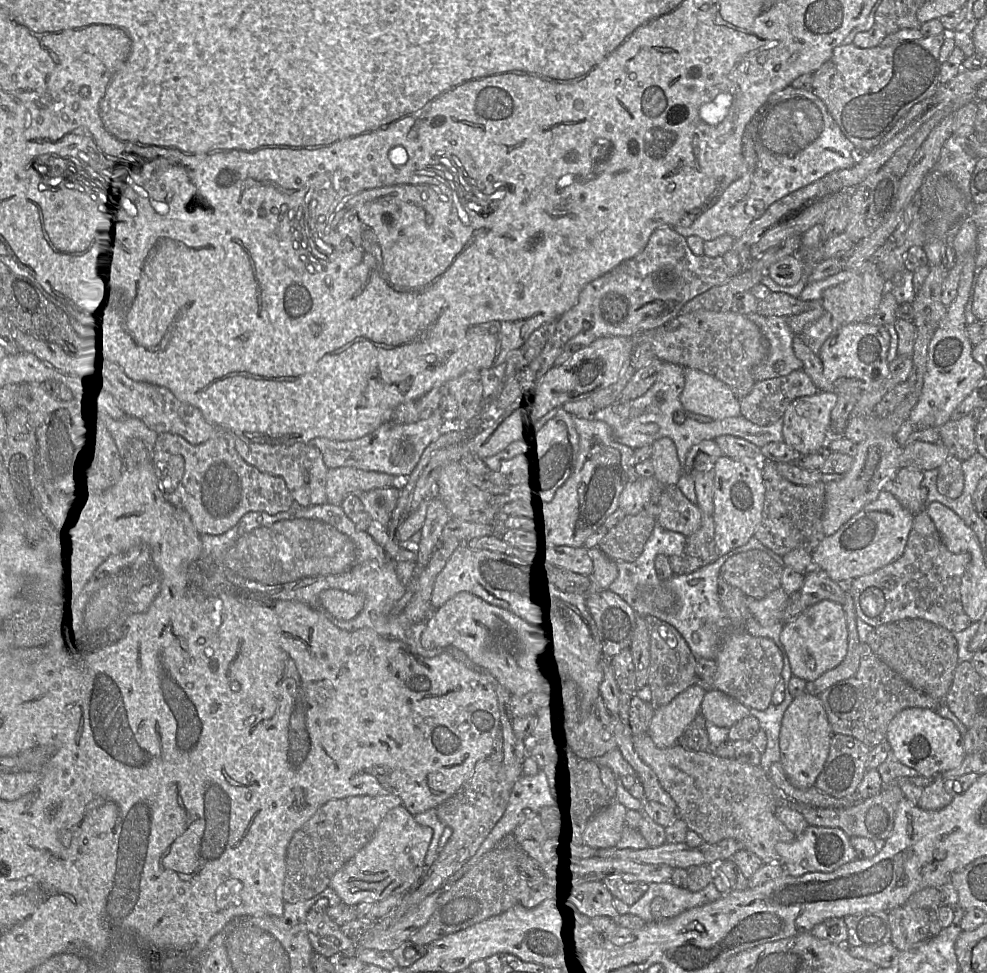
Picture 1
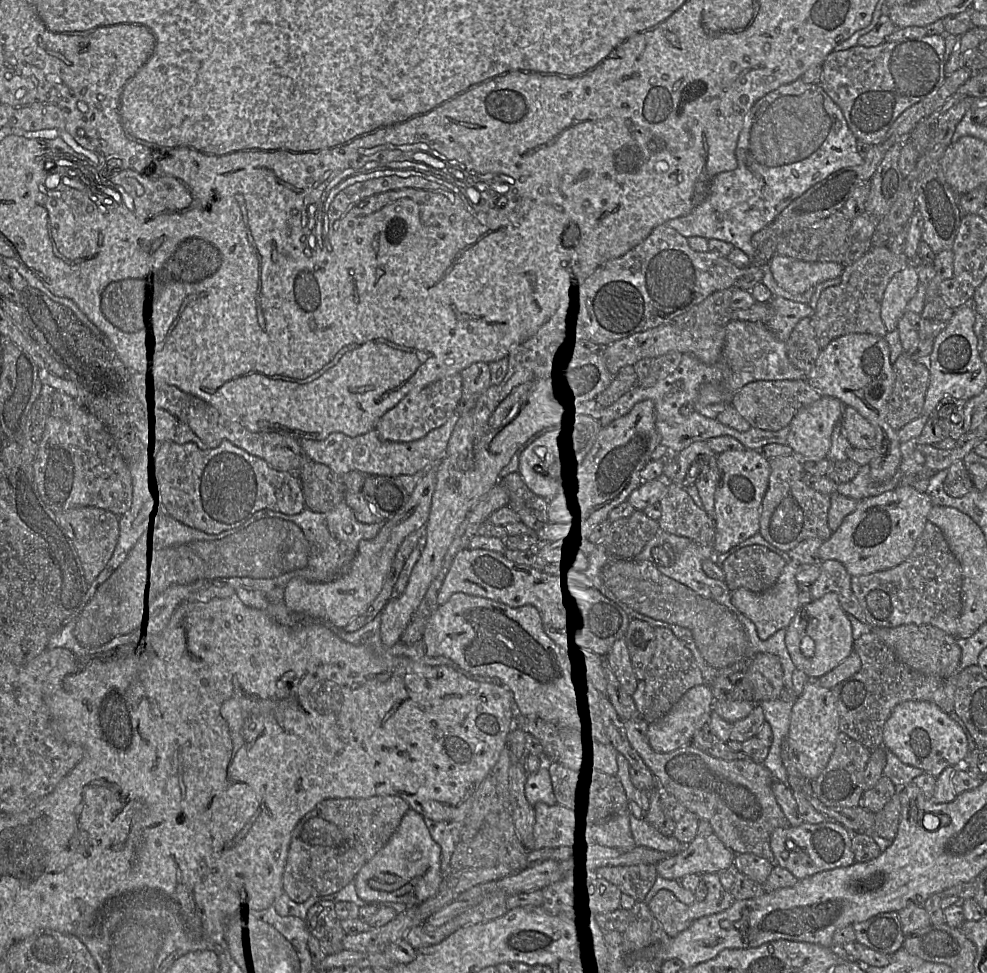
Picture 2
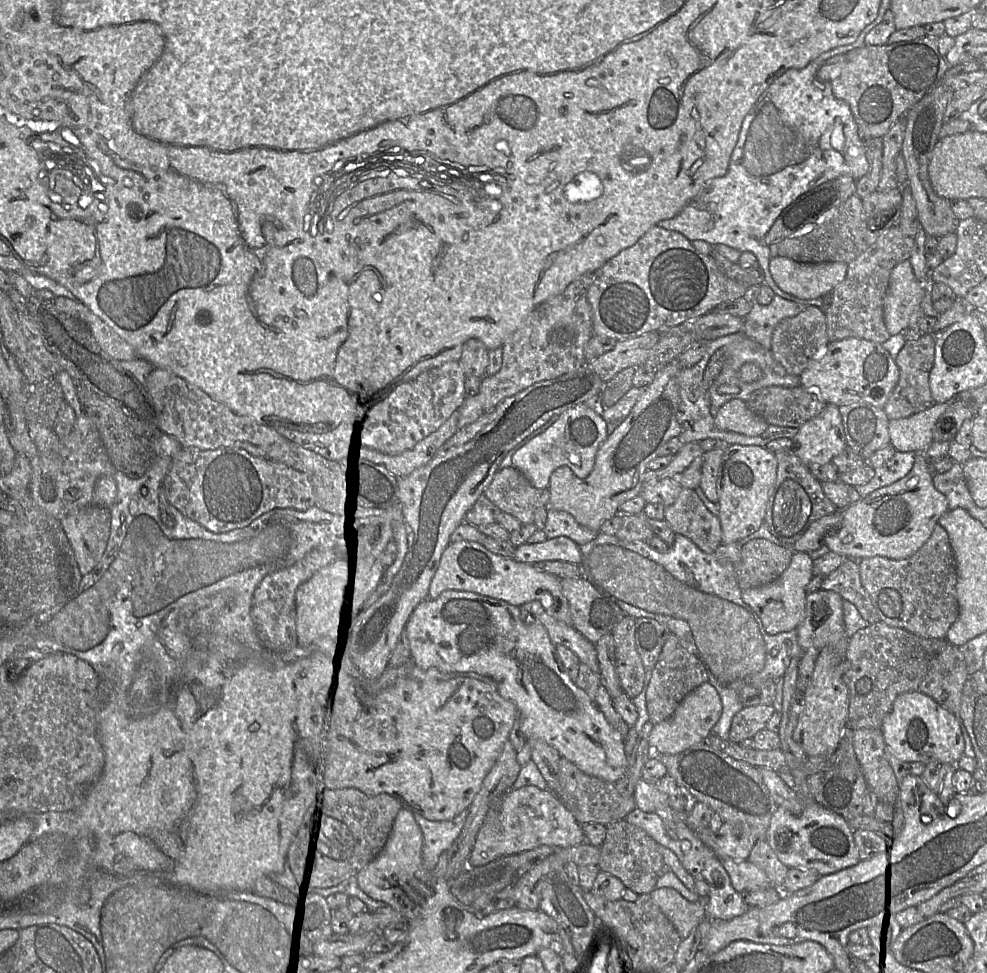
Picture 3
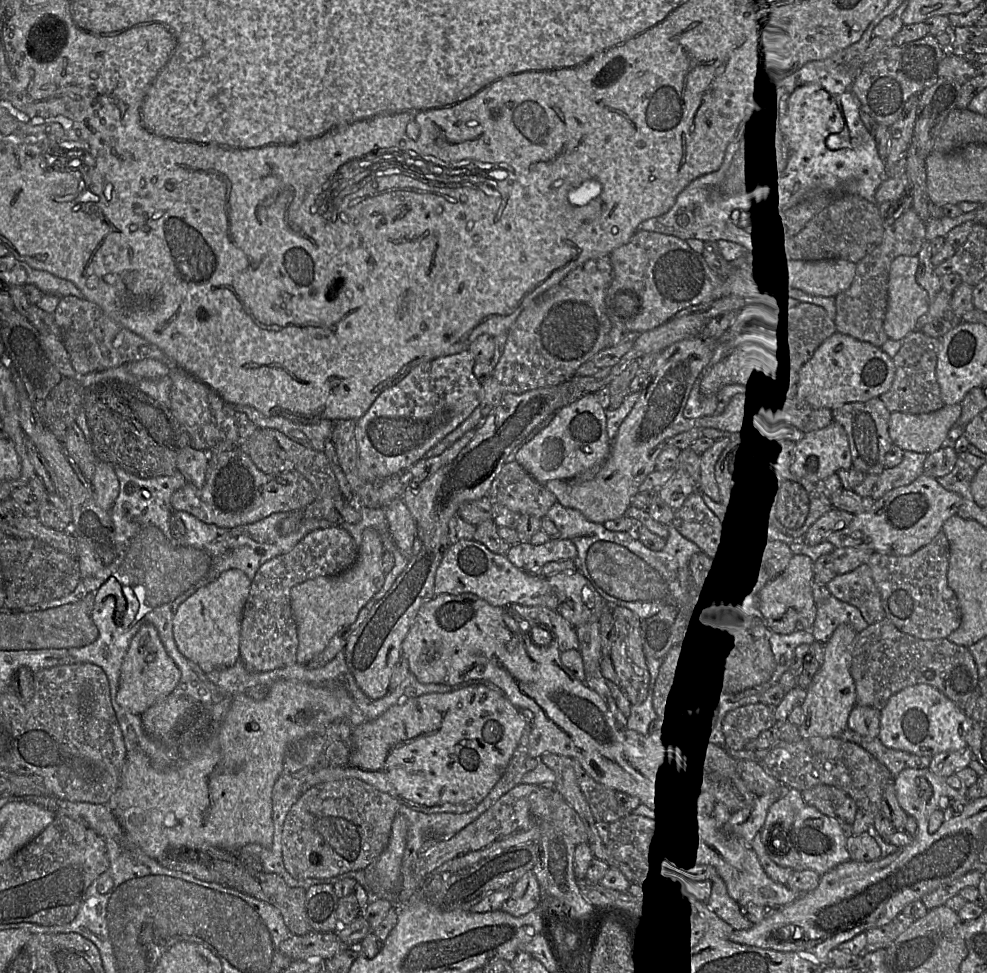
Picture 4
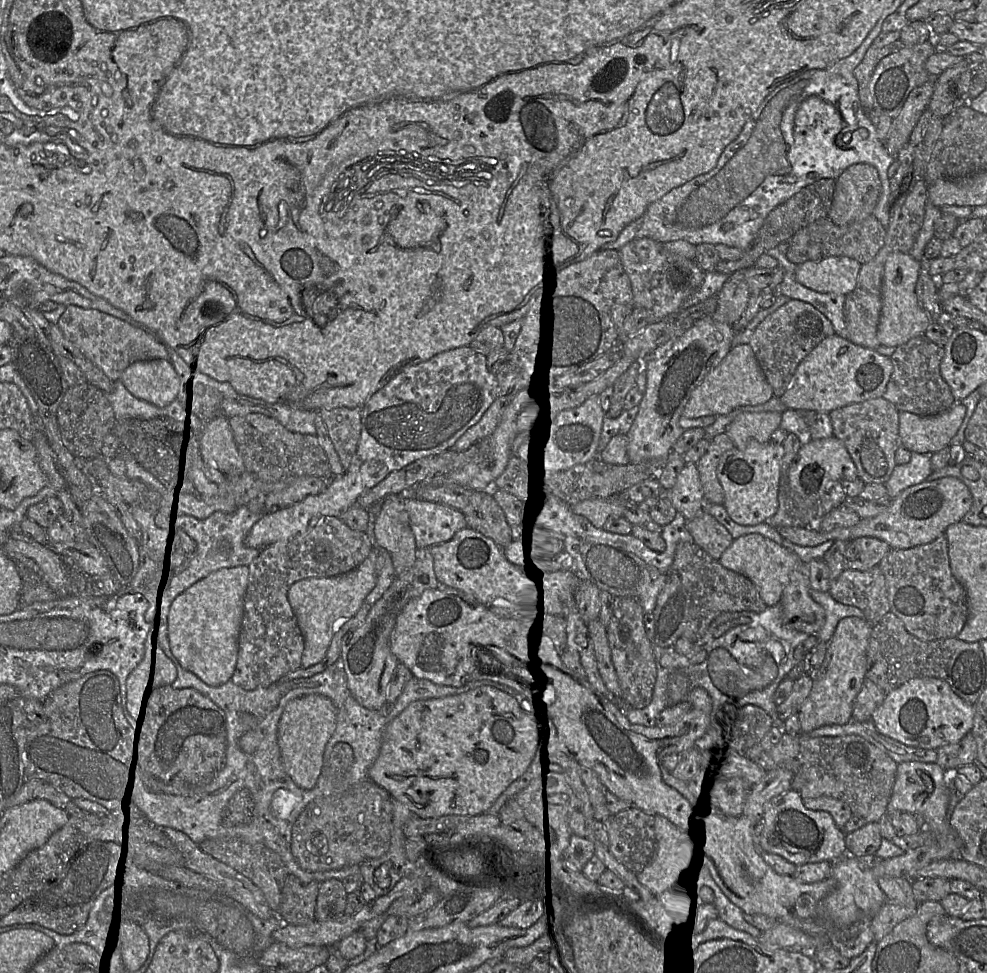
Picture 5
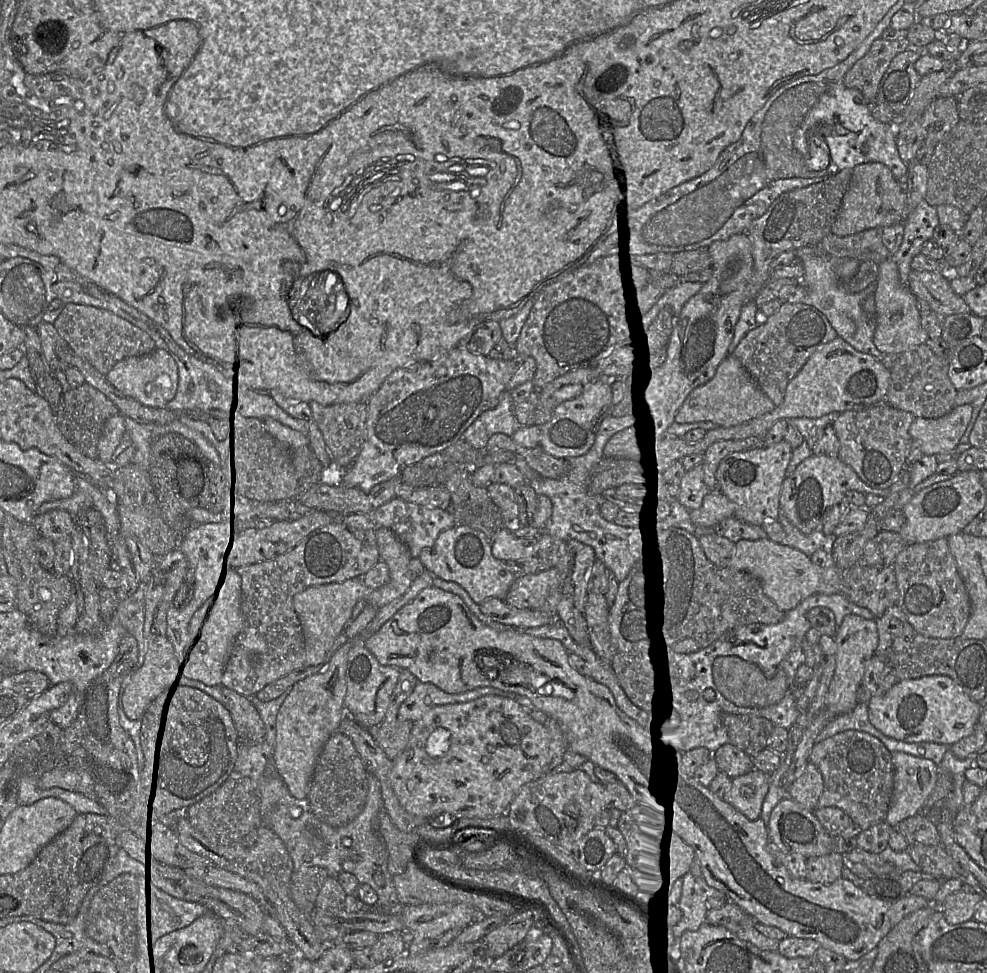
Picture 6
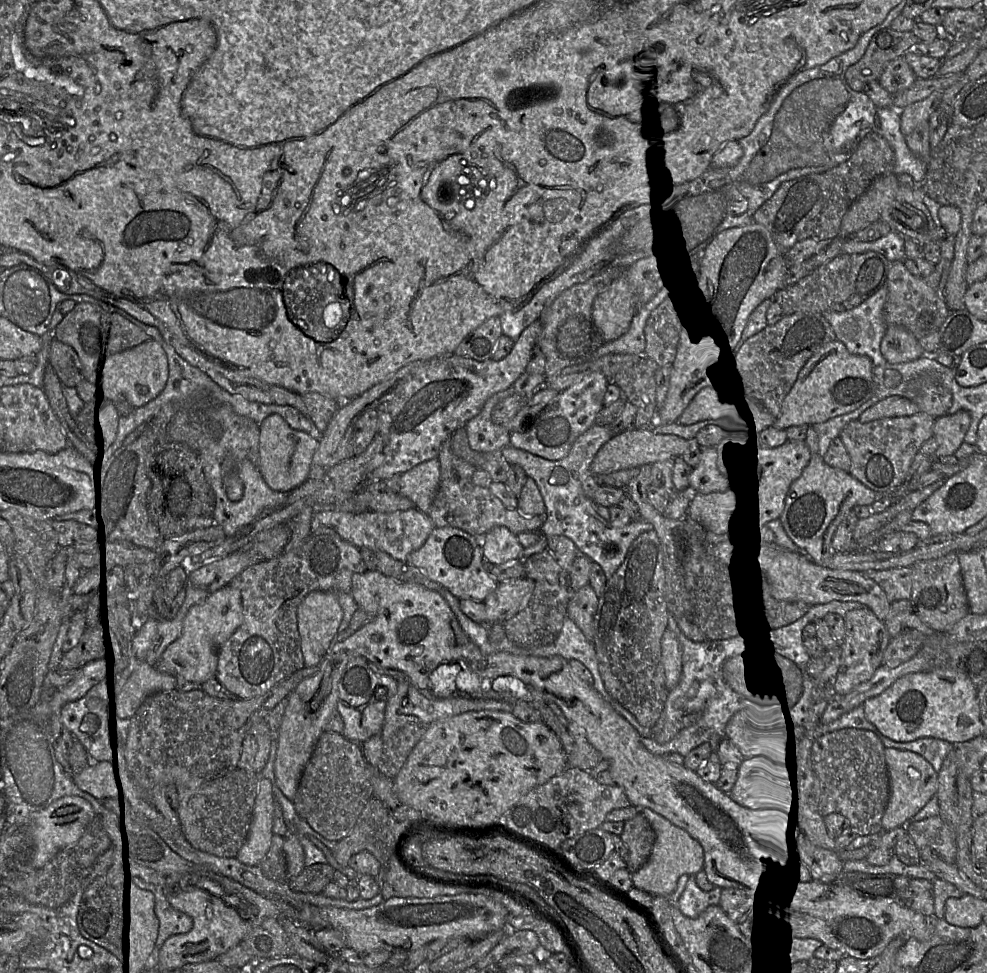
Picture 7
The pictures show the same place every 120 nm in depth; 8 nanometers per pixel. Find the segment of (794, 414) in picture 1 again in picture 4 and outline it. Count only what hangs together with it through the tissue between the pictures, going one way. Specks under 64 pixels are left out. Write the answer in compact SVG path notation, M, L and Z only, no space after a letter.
M832 421L828 426L804 433L795 441L793 471L810 483L817 483L840 469L852 467L844 428Z

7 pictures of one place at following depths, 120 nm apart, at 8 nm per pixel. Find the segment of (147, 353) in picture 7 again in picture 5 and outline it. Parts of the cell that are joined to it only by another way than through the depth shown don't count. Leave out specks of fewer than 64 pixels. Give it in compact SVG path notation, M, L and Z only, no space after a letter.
M166 359L135 361L122 372L120 381L133 396L157 406L170 404L180 389L179 377Z

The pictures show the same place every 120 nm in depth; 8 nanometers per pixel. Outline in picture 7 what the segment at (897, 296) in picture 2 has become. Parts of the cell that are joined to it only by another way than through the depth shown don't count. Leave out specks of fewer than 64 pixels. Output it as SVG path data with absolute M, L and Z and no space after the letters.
M887 326L881 340L880 351L887 362L906 363L924 356L919 340L906 328Z

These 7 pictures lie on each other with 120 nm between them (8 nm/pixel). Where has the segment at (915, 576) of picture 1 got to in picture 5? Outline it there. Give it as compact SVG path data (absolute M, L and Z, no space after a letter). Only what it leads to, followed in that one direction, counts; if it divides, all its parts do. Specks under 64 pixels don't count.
M945 533L928 544L908 549L891 549L878 566L885 577L890 612L903 622L911 635L922 641L957 637L968 619L968 603L964 587L951 573Z

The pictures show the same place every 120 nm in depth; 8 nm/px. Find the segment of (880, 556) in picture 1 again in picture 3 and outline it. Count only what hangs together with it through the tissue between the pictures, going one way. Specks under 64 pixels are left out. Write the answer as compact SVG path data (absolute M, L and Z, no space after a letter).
M916 453L912 470L897 482L879 488L868 496L842 510L842 522L839 528L833 528L824 539L829 551L840 554L845 559L860 560L873 556L900 560L912 556L929 539L939 518L946 513L948 500L933 485L934 473L928 465L925 453Z

